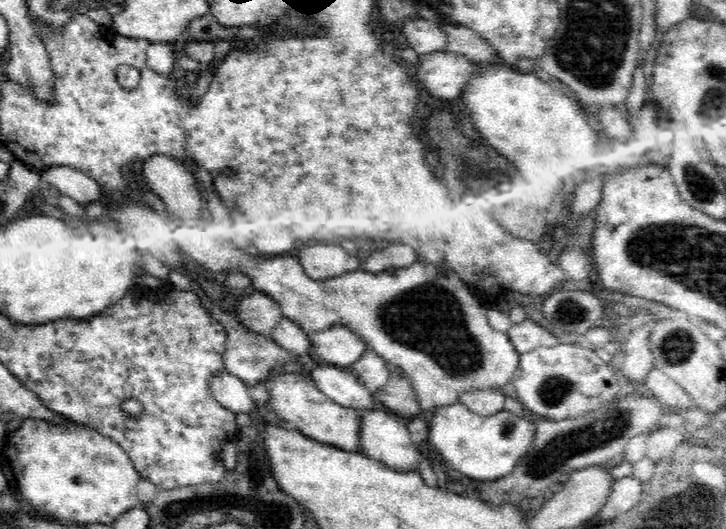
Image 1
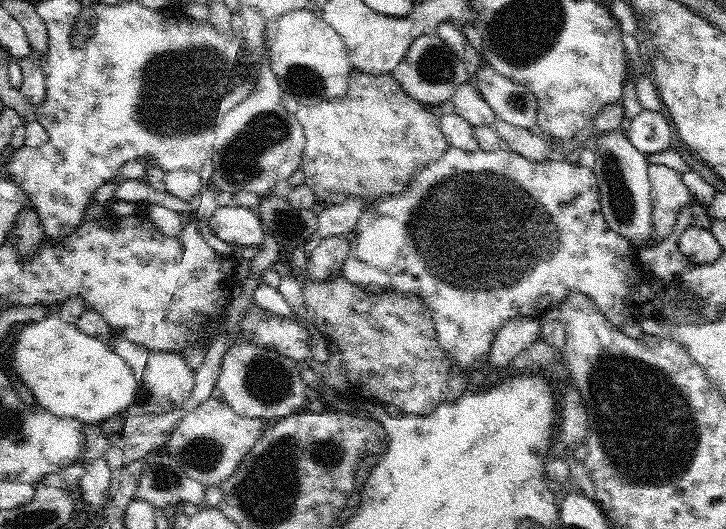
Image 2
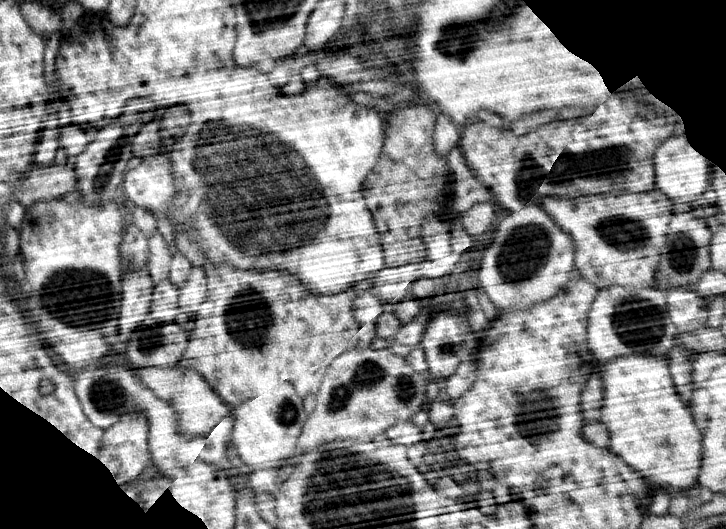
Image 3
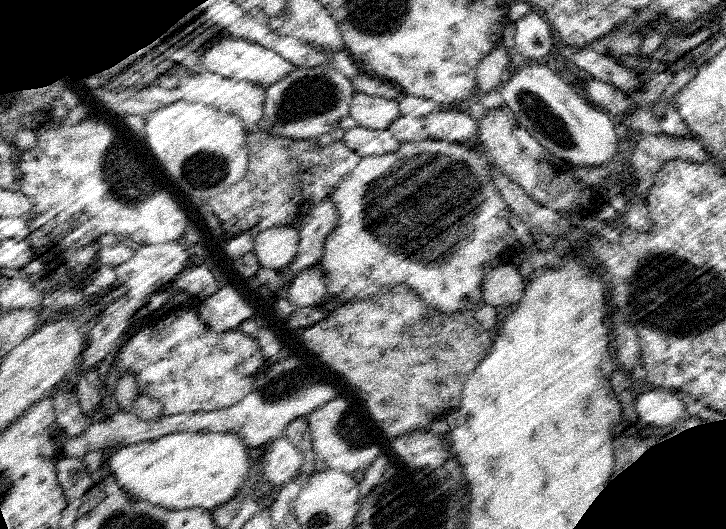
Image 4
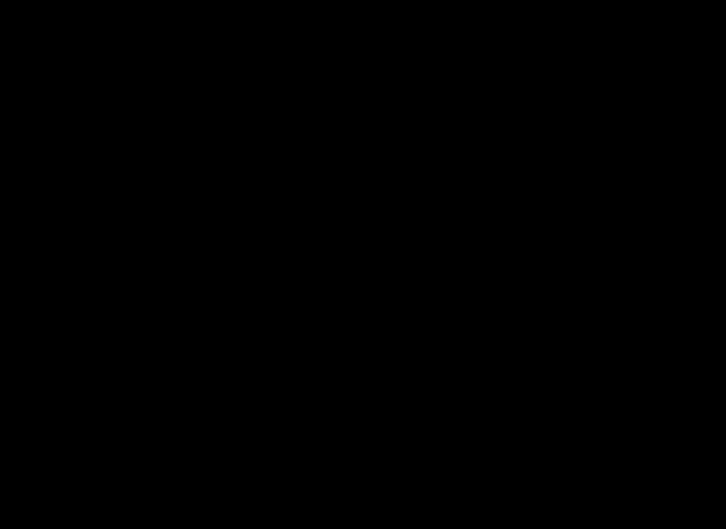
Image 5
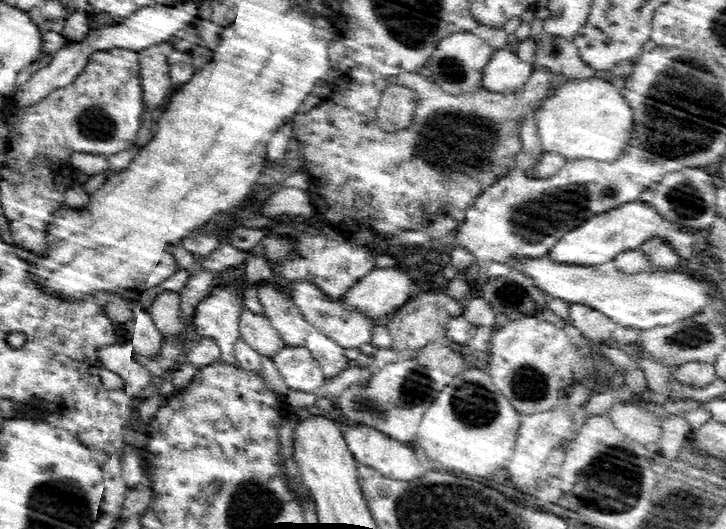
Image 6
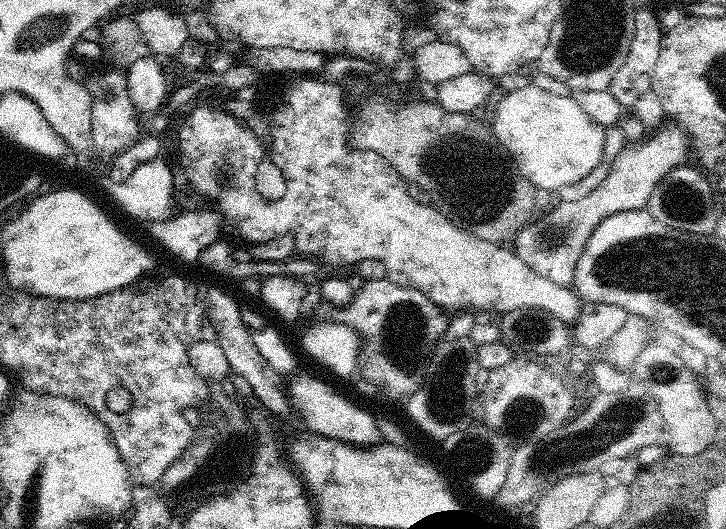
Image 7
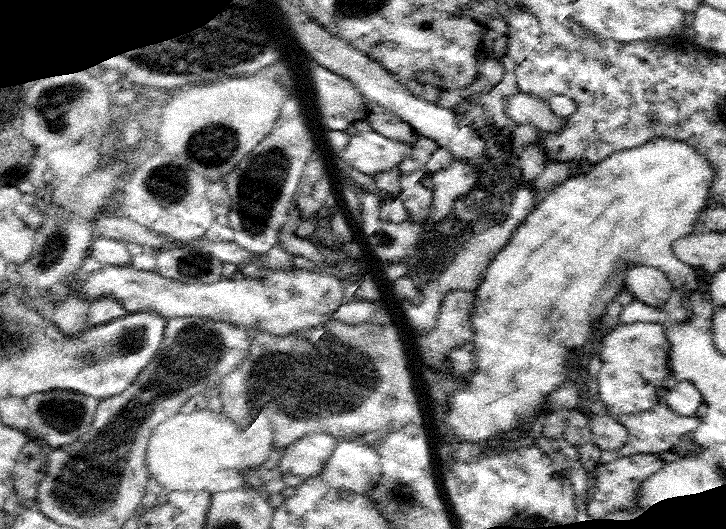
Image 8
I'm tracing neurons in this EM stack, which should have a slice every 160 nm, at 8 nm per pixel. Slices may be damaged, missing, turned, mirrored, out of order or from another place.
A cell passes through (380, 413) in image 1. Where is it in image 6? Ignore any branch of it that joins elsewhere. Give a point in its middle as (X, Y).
(394, 460)

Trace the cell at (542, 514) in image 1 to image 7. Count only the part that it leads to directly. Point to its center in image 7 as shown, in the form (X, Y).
(566, 506)

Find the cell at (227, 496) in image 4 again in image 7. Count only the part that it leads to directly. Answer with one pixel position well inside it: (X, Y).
(555, 143)

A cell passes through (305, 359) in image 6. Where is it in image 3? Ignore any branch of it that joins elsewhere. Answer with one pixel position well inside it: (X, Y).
(165, 308)

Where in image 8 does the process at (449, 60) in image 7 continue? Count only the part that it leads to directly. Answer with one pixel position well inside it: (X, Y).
(352, 466)

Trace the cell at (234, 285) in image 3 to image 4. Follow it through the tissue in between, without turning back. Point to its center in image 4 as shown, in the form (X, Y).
(285, 178)

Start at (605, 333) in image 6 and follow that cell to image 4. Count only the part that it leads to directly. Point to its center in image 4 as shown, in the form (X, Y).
(200, 282)

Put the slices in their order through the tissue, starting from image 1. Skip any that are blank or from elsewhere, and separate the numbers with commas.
1, 7, 8, 6, 4, 2, 3

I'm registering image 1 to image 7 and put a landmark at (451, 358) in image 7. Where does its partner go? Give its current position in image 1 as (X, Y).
(472, 341)

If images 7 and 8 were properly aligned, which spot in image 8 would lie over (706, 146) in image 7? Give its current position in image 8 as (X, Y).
(54, 484)

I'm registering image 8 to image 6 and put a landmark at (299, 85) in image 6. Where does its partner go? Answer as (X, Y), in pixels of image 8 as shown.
(457, 402)

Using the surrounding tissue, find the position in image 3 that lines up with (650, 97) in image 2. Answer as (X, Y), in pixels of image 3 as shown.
(51, 168)

